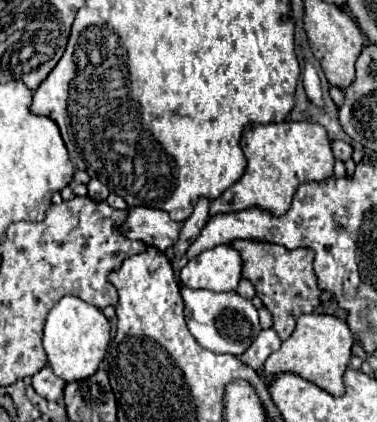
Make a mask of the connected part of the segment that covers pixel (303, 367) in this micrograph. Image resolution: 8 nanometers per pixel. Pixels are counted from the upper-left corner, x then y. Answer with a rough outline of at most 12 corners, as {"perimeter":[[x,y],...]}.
{"perimeter":[[303,314],[263,374],[291,372],[331,396],[345,392],[353,332]]}

